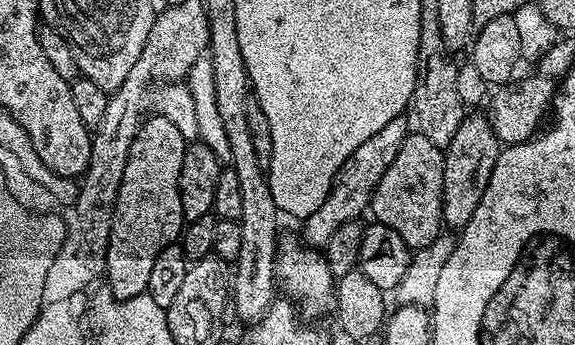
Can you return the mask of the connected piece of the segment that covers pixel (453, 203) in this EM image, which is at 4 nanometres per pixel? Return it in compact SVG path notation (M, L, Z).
M468 114L462 119L462 125L460 126L460 130L456 130L456 138L452 138L452 142L450 143L450 147L445 149L442 161L444 162L444 190L442 191L442 223L445 225L447 229L450 230L460 230L463 226L470 221L472 218L472 214L476 214L476 206L480 202L480 198L484 198L484 190L488 186L488 182L492 178L492 170L496 166L496 162L498 161L498 155L503 150L503 145L500 143L498 136L494 133L494 127L490 124L489 115L482 114L482 116L474 116L478 114Z

